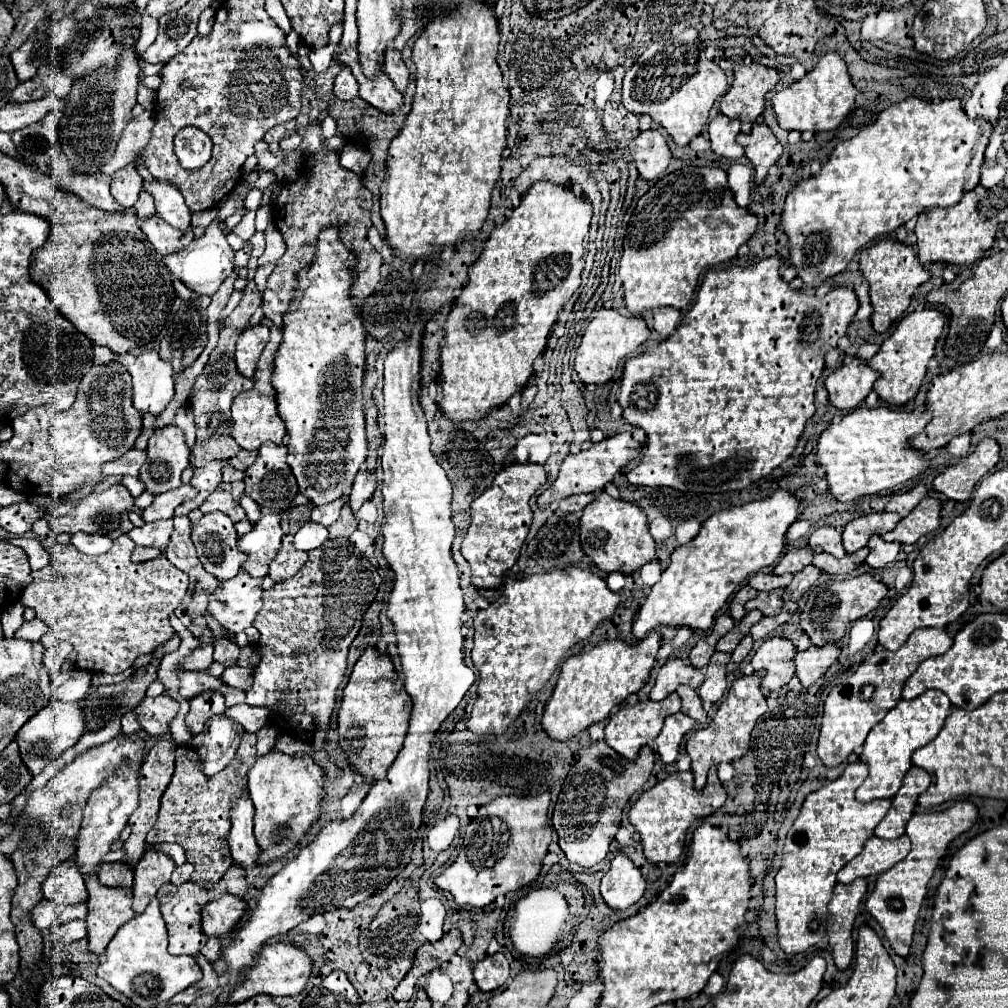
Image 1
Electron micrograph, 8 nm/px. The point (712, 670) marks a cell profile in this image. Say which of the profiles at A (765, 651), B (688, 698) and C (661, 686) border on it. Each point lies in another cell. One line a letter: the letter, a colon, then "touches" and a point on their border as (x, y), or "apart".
A: apart
B: touches (700, 697)
C: touches (703, 679)

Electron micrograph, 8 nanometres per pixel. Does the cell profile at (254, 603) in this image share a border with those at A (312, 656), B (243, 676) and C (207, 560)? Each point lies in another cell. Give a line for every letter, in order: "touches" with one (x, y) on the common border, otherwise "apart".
A: touches (261, 608)
B: apart
C: touches (231, 577)

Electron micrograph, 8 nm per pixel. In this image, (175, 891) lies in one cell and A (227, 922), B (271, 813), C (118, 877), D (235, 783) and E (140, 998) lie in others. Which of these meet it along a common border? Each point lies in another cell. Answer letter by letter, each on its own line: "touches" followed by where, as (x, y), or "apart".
A: touches (200, 918)
B: apart
C: apart
D: touches (200, 886)
E: touches (167, 933)

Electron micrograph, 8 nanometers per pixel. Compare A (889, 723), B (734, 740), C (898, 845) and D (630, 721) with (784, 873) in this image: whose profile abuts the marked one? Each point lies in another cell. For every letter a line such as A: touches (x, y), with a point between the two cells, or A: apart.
A: touches (861, 784)
B: apart
C: touches (853, 858)
D: apart

